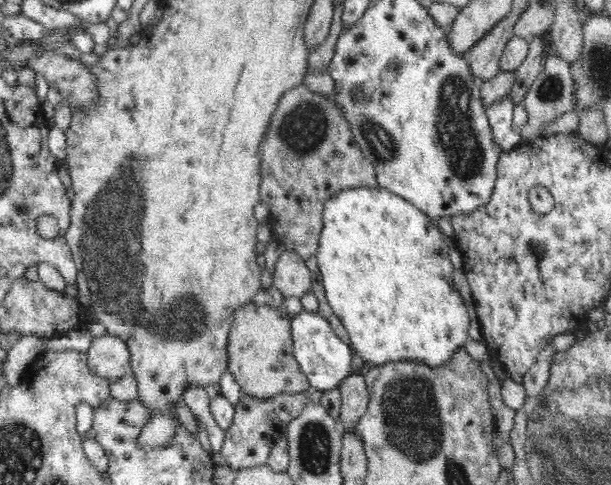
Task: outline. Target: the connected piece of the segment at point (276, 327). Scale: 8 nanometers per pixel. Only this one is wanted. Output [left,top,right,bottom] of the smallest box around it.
[228,303,310,397]

